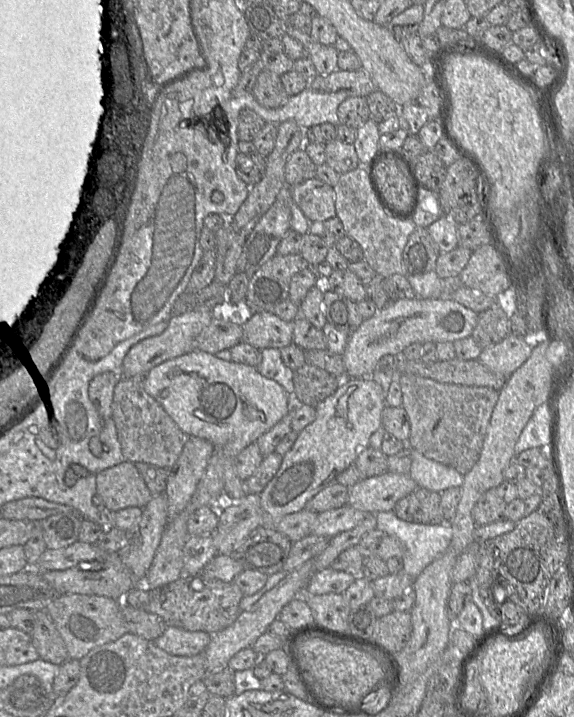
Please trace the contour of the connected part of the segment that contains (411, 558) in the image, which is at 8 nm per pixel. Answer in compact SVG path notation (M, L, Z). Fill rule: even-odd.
M393 511L379 512L375 516L376 529L396 538L404 547L403 571L413 579L445 552L452 538L450 523L410 523L398 518Z

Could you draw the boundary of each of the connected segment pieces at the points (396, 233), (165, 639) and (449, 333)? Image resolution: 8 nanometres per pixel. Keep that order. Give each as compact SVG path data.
M363 166L340 174L339 181L333 189L336 216L343 225L345 235L360 245L364 255L363 260L376 275L385 277L394 274L405 275L402 253L409 236L417 227L414 221L396 219L381 206Z
M169 625L154 643L171 655L194 656L206 648L211 635L206 631L190 631Z
M450 297L396 299L390 305L379 309L370 318L363 320L360 326L349 336L342 354L346 378L369 378L376 371L378 361L385 355L401 356L402 351L413 343L442 342L469 337L478 321L478 313L456 302Z

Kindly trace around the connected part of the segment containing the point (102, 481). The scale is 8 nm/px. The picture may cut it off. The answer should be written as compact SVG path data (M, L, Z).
M124 461L96 474L96 494L101 498L103 508L111 513L129 507L144 508L153 498L136 465L129 461Z

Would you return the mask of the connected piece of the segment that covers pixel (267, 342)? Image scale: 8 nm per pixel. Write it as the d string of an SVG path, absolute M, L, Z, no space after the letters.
M272 311L256 312L242 325L242 342L259 350L283 348L293 342L293 321L285 321Z

